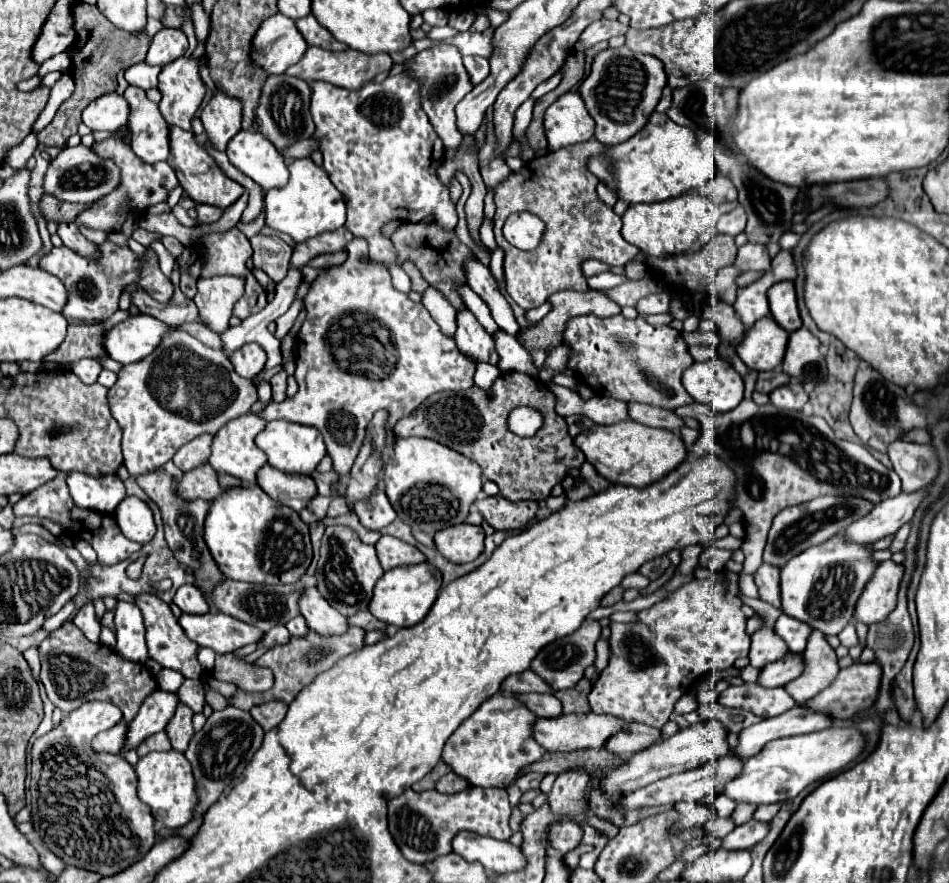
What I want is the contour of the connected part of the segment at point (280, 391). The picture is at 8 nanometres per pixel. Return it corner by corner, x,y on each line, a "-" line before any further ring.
284,368
270,380
270,384
272,384
272,400
274,402
282,402
286,398
286,380
288,380
288,374
286,374

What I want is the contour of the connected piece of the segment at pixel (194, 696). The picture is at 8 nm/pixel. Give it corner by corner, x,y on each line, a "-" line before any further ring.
184,680
178,690
178,698
188,704
196,714
204,708
204,688
198,680

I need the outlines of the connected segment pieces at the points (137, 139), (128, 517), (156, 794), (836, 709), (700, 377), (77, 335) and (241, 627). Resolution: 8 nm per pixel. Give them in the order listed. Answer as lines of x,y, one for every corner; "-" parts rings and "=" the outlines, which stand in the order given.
134,86
126,88
124,98
130,104
128,126
132,130
134,154
148,164
166,160
170,154
169,125
160,116
158,104
150,102
146,92
=
124,498
116,508
116,522
122,534
134,542
146,544
156,534
156,524
152,510
140,498
=
176,750
152,752
140,758
134,768
138,774
138,798
150,806
152,816
158,822
162,822
170,830
176,830
192,820
194,808
198,804
198,794
196,794
196,782
192,776
190,762
186,760
184,754
=
858,662
858,664
848,666
846,670
840,670
836,680
826,690
822,690
818,696
814,696
806,704
806,708
826,712
836,720
852,720
854,714
874,706
878,698
878,688
880,688
880,664
878,662
870,662
870,664
=
722,358
694,362
682,376
686,392
718,412
734,410
744,398
742,376
=
118,310
114,316
106,320
102,326
86,326
86,324
72,324
68,326
68,334
64,342
44,358
44,362
78,362
82,358
96,358
106,356
100,340
106,330
110,330
114,324
124,320
124,312
=
208,612
202,616
182,614
178,622
184,628
186,636
192,638
192,642
196,642
198,646
212,648
216,654
234,652
246,644
258,644
264,636
260,628
240,622
222,612

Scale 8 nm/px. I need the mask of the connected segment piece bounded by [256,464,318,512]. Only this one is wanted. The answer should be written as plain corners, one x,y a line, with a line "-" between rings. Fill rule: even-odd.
262,466
256,474
256,484
276,502
300,512
314,496
316,484
310,476
284,474
272,466

